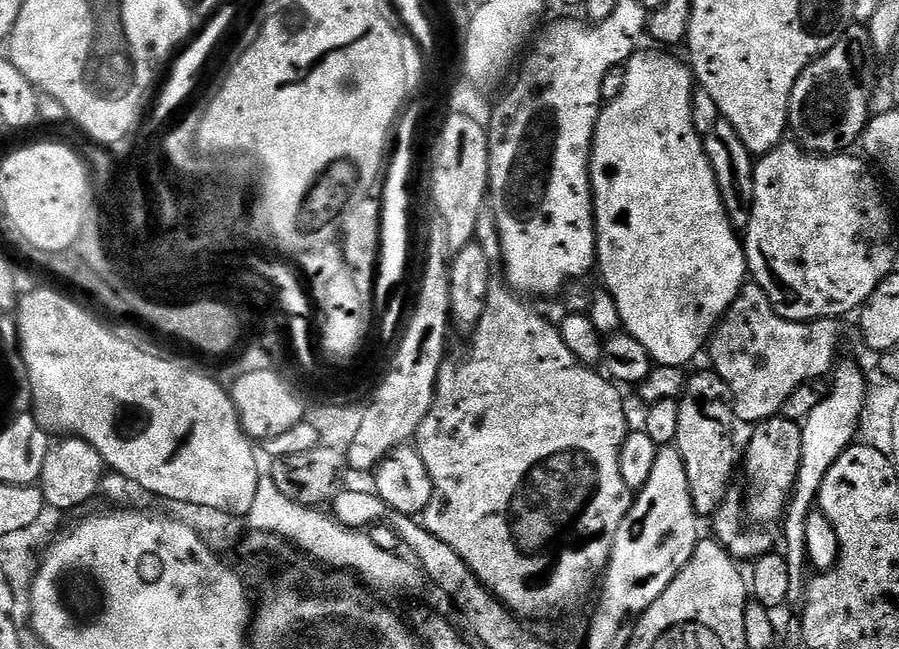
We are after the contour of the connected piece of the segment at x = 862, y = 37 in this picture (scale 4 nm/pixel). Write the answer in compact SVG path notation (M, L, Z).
M853 26L835 46L822 54L798 78L788 103L788 127L795 143L813 153L835 156L849 151L868 125L872 91L876 88L878 57L867 27Z

